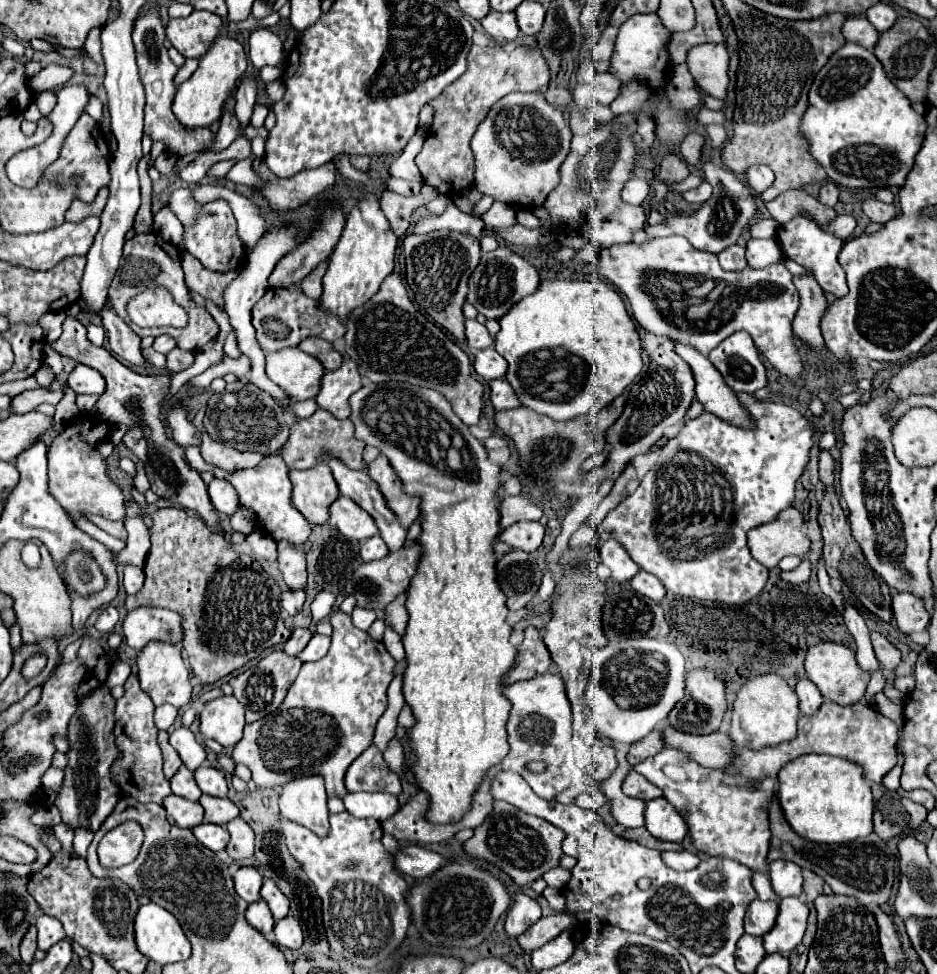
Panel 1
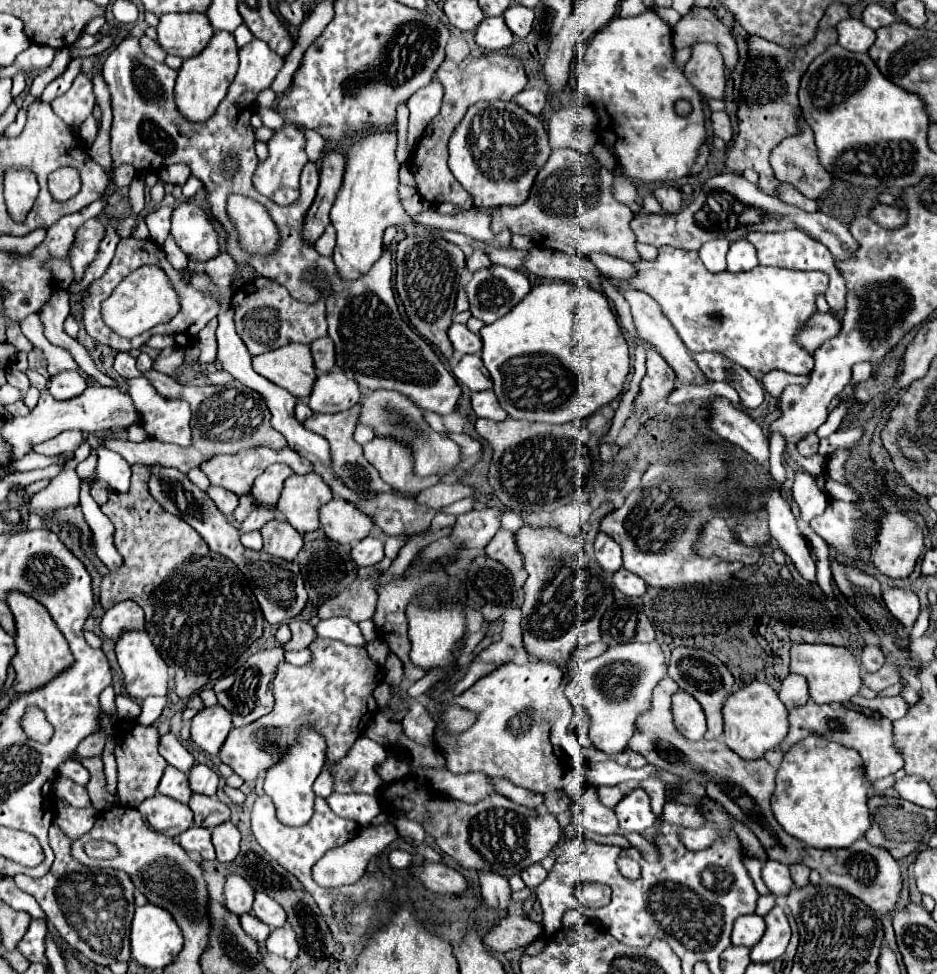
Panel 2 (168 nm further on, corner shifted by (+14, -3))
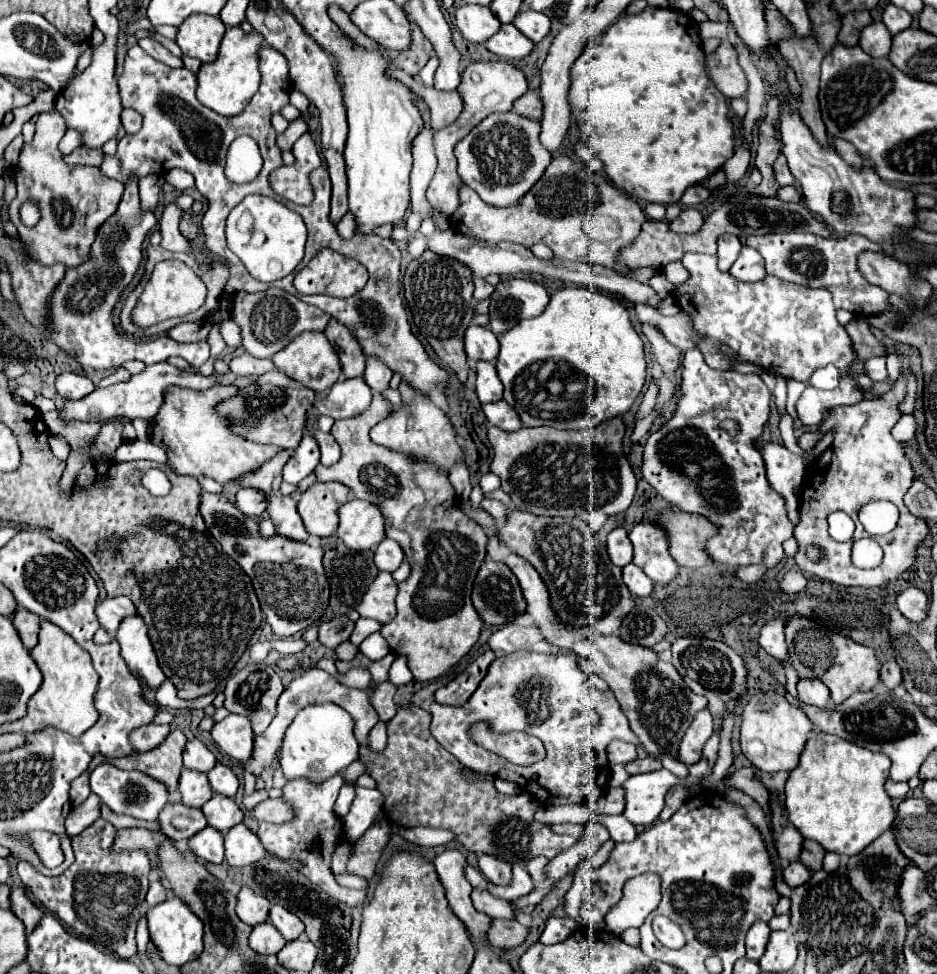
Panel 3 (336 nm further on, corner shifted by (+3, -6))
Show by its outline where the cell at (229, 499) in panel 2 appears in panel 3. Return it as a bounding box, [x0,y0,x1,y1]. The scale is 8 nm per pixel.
[235,487,267,517]

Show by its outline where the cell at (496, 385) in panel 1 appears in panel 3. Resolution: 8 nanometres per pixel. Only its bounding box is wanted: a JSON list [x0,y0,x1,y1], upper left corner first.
[483,399,521,431]

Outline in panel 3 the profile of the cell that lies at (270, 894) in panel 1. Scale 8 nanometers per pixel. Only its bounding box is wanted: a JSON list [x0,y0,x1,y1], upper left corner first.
[271,905,305,941]

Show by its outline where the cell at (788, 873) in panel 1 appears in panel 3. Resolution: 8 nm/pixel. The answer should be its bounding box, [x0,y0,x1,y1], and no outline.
[783,861,811,887]

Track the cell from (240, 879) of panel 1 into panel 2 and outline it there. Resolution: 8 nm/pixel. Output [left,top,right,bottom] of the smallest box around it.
[224,876,254,916]

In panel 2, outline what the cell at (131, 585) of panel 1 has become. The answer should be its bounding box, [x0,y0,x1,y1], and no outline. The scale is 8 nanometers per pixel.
[80,486,124,572]

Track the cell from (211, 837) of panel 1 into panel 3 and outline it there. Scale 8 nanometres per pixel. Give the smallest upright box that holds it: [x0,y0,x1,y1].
[189,825,223,863]

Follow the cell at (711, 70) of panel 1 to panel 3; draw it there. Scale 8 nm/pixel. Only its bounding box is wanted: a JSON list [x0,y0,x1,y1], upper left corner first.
[707,41,747,97]

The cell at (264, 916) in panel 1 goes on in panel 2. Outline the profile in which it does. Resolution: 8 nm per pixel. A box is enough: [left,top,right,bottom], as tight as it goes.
[240,912,272,942]

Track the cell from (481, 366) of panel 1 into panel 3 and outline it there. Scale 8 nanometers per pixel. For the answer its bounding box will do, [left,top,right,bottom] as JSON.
[477,361,503,403]

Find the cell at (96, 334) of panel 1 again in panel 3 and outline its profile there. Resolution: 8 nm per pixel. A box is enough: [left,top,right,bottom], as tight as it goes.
[39,175,209,371]

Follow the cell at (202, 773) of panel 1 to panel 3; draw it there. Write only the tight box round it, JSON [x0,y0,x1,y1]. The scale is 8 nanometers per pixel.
[207,763,239,797]

